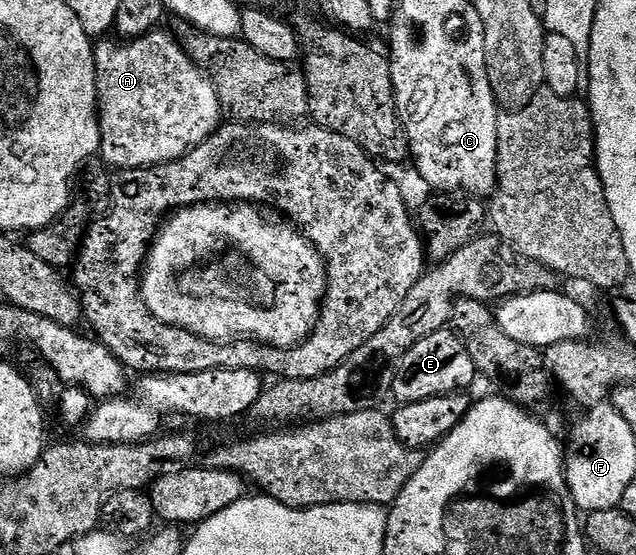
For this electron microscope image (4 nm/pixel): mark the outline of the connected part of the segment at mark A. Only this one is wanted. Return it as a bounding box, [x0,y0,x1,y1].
[94,30,224,171]

